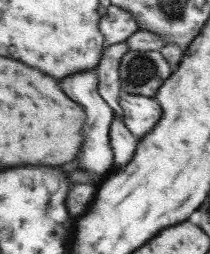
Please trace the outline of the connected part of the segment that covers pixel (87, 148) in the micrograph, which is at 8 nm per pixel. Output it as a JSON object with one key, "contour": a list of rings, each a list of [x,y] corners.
{"contour":[[[83,71],[79,75],[69,75],[67,79],[61,79],[61,91],[71,99],[75,101],[77,105],[83,107],[85,111],[85,123],[83,123],[83,145],[81,145],[81,151],[77,153],[77,163],[79,163],[79,169],[83,171],[89,171],[89,173],[95,173],[95,175],[101,175],[105,173],[107,169],[113,167],[112,153],[110,145],[108,144],[108,129],[112,122],[113,113],[112,109],[103,101],[103,98],[97,91],[97,74],[96,71]]]}

